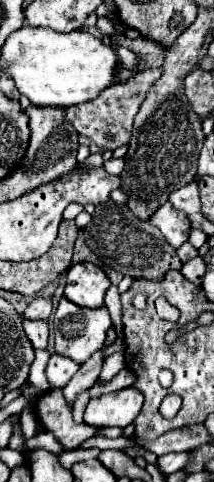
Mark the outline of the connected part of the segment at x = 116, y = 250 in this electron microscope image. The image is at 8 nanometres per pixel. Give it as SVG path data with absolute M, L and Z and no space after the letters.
M103 203L95 207L91 223L83 229L85 241L89 249L109 267L117 269L119 273L131 277L131 279L163 279L165 271L179 269L181 261L177 259L175 249L165 241L161 231L153 227L149 221L137 219L127 205L115 205L115 203Z

